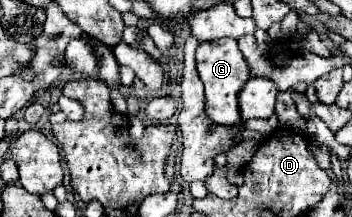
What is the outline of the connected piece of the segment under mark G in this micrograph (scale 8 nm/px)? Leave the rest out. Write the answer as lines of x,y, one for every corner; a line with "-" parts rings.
222,38
218,42
202,42
196,50
196,68
200,80
204,84
204,102
206,116
218,126
238,126
242,124
242,116
238,114
238,90
248,82
250,68
238,48
234,38

